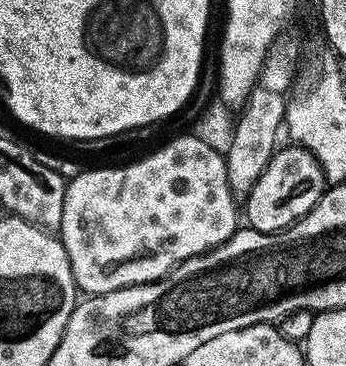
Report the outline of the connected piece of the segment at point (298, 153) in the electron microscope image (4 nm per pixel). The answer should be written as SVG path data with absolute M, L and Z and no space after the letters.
M289 145L289 150L277 149L272 162L246 199L246 222L263 234L282 234L300 222L323 200L326 181L323 168L309 151Z

